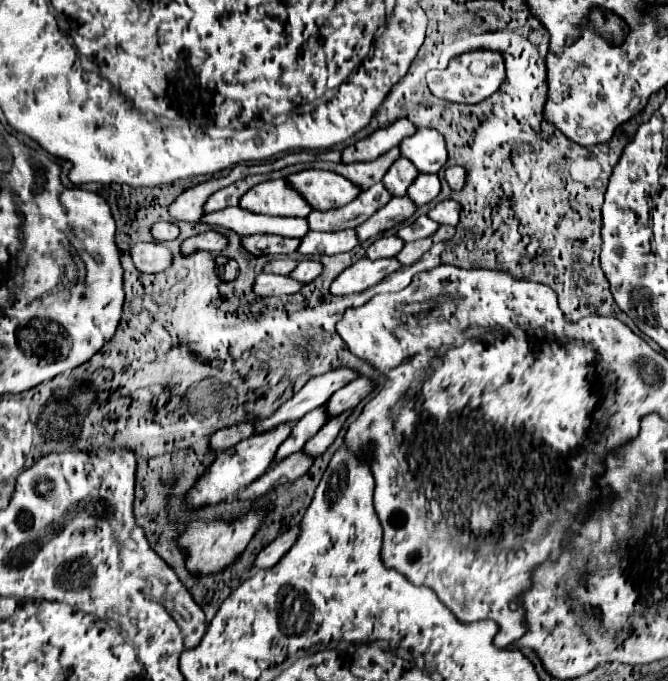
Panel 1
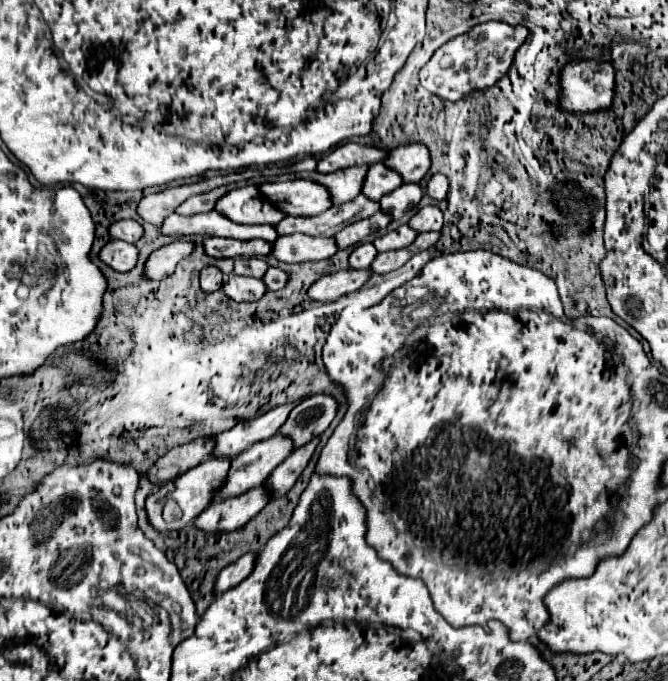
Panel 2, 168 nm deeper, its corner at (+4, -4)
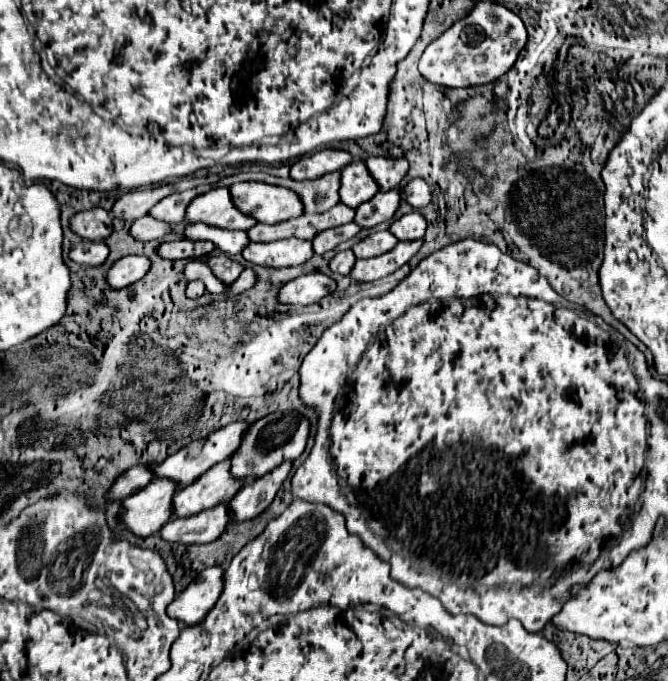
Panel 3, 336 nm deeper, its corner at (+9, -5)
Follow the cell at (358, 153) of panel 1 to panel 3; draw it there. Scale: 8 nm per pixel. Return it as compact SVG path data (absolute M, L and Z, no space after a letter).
M323 149L319 153L313 153L313 155L307 155L307 157L301 157L299 161L295 161L291 165L291 177L299 179L299 181L317 179L317 177L323 177L325 173L347 167L351 161L353 161L353 157L347 151Z

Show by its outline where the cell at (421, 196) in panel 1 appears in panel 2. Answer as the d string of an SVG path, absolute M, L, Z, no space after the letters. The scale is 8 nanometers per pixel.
M414 182L402 184L392 194L386 194L384 198L380 198L380 210L384 214L390 214L392 220L400 220L404 216L404 212L418 206L422 196L424 196L424 192L422 192L420 184L414 184Z

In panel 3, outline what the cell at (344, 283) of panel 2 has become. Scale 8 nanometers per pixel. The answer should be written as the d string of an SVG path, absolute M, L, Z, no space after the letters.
M309 273L289 281L279 291L279 301L285 305L311 305L335 291L335 279L323 273Z

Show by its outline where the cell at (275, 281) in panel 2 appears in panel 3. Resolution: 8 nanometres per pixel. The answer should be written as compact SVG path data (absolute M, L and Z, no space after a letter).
M249 267L249 269L245 269L243 275L229 287L229 293L231 293L231 295L239 295L239 293L251 289L255 283L257 283L257 275L255 275L255 271Z

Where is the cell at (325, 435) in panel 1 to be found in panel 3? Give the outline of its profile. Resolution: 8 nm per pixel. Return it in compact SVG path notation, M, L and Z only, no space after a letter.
M291 461L275 467L267 475L257 477L255 481L247 483L247 487L243 487L243 491L239 491L239 495L235 495L235 499L231 499L231 507L235 507L235 521L255 519L261 511L265 511L271 505L271 501L275 499L277 491L281 489L289 471L291 471Z

